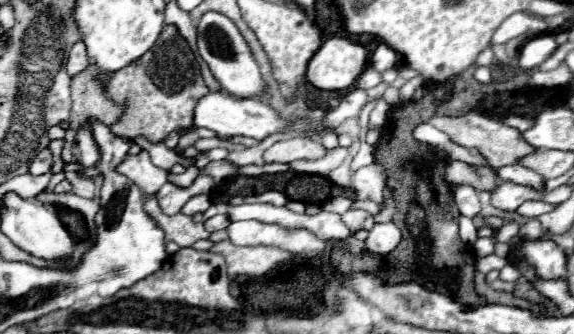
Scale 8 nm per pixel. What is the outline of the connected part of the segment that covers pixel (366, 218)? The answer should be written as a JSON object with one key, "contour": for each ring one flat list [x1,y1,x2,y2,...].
{"contour":[[351,208,343,214,343,222,349,226,351,232,357,232,361,228,371,230,375,226,375,218,373,214,369,214,367,210,359,210,359,208]]}

